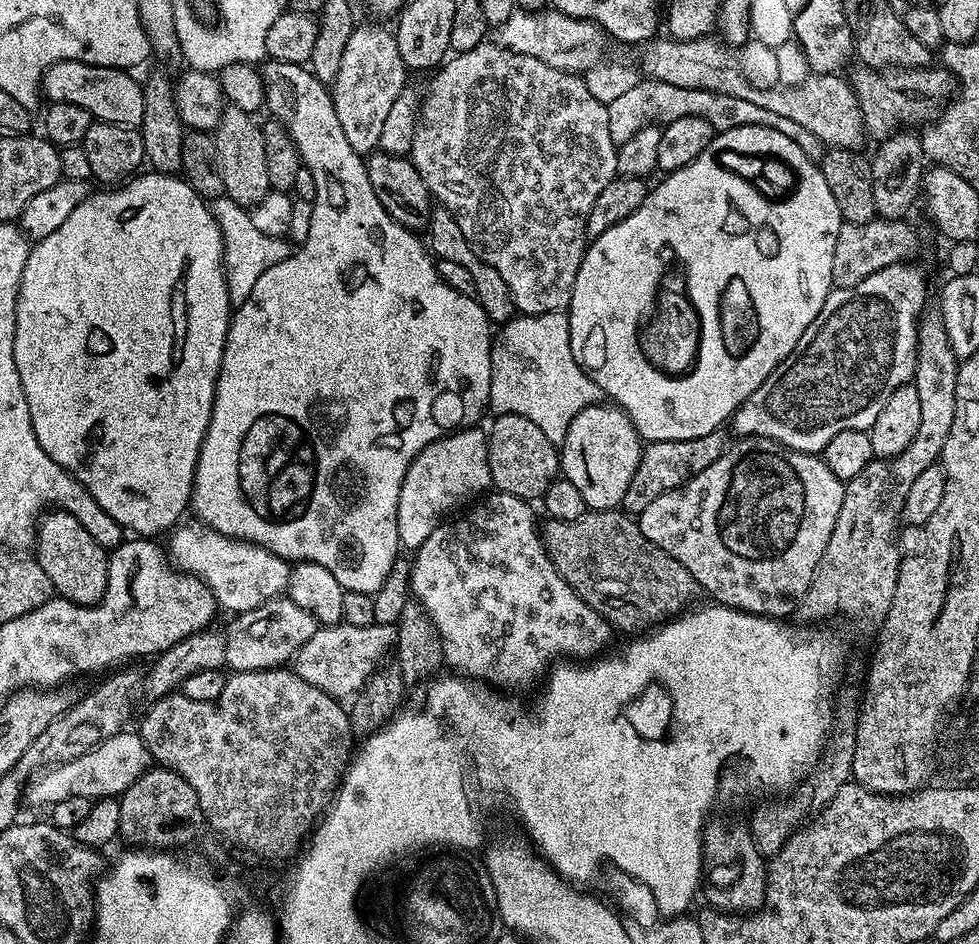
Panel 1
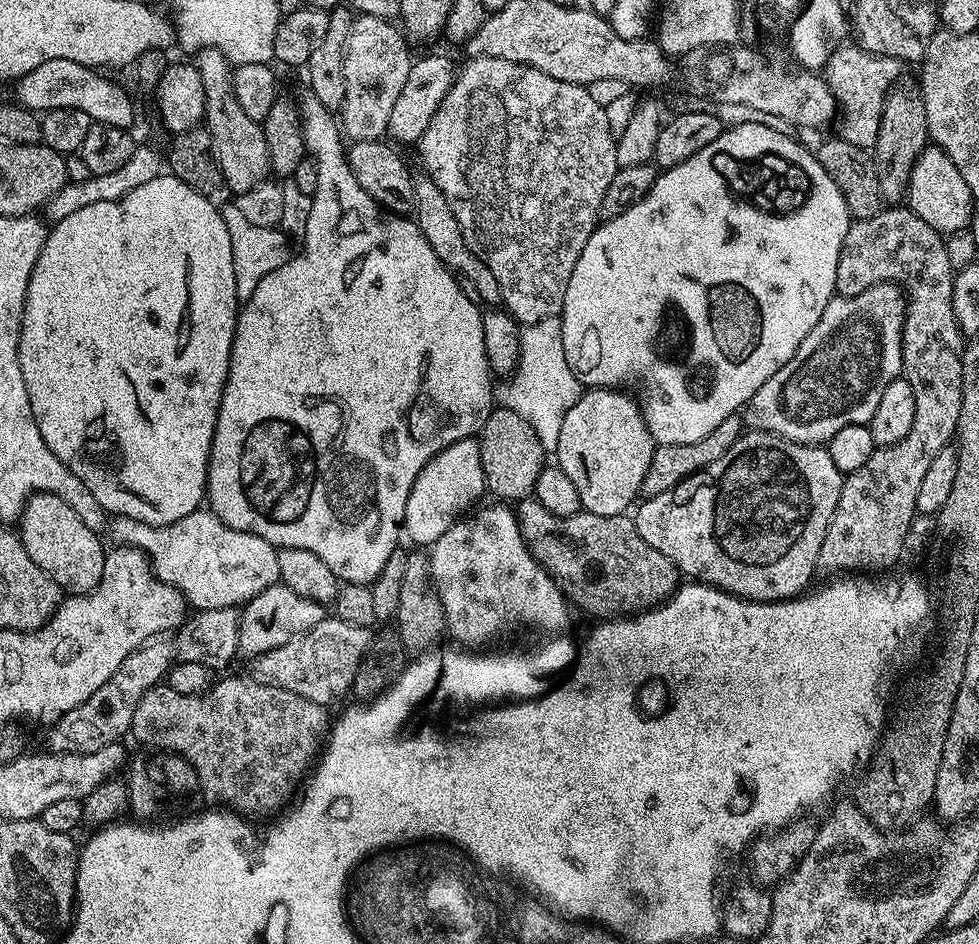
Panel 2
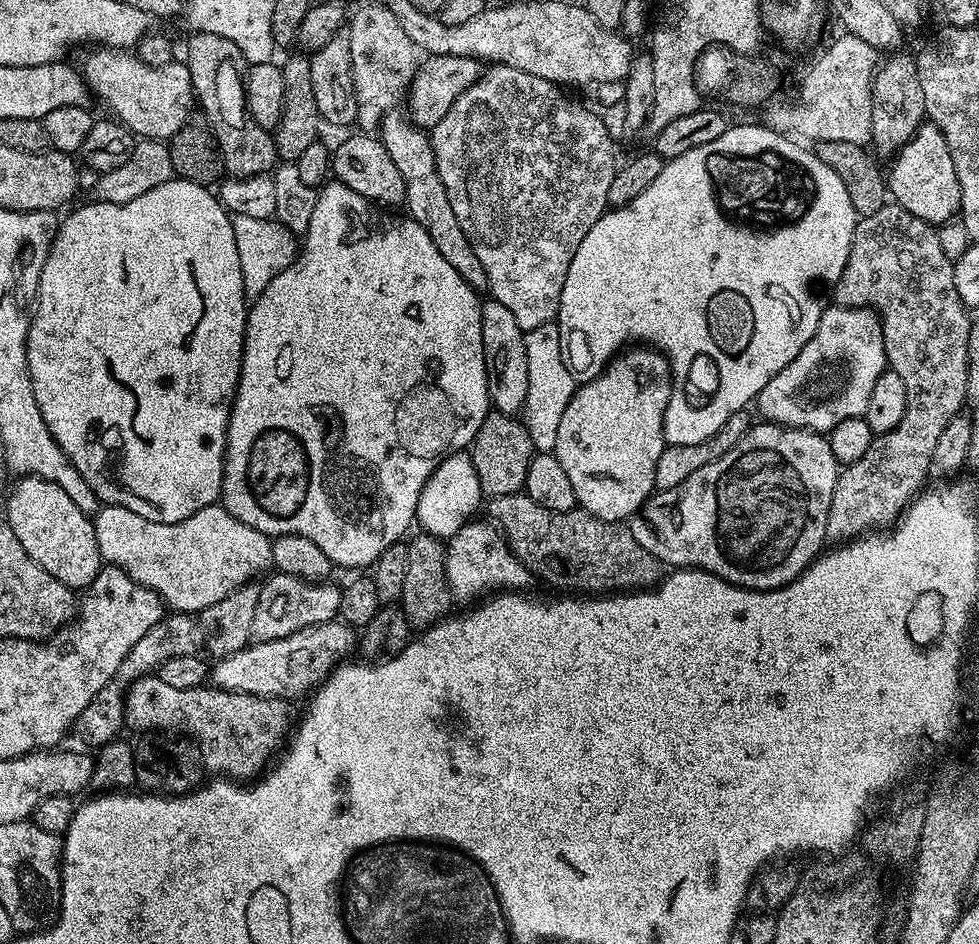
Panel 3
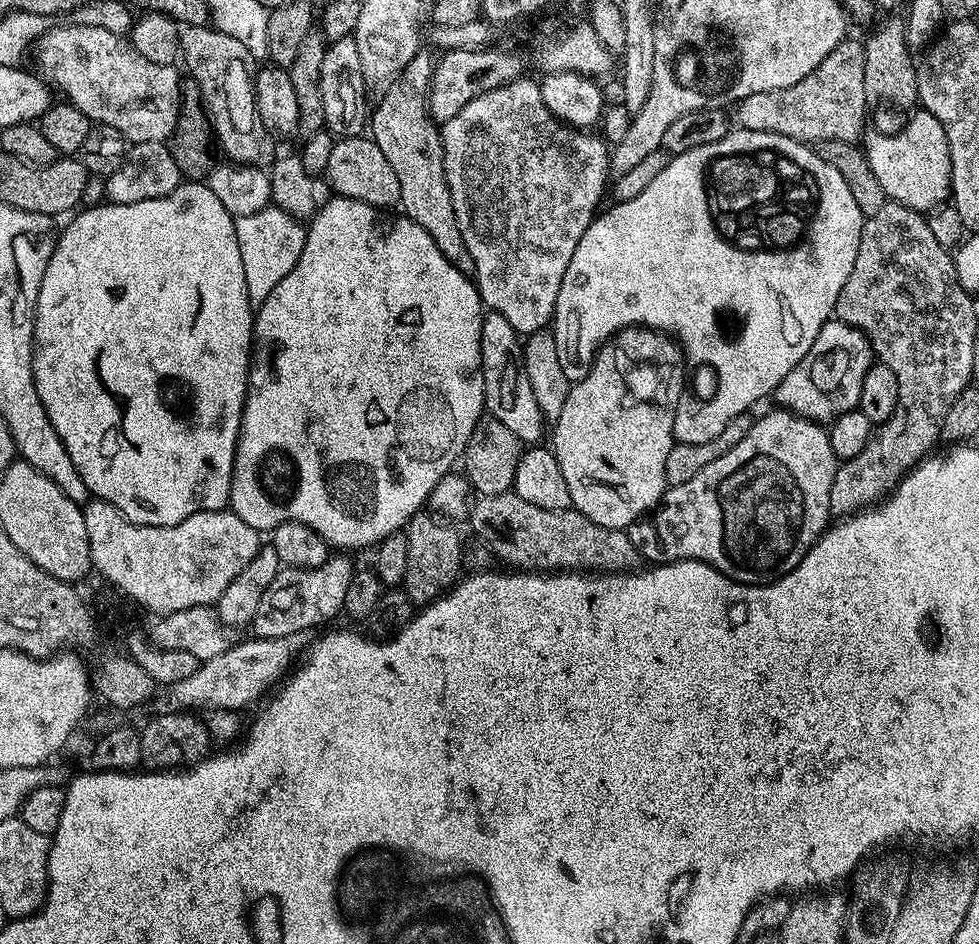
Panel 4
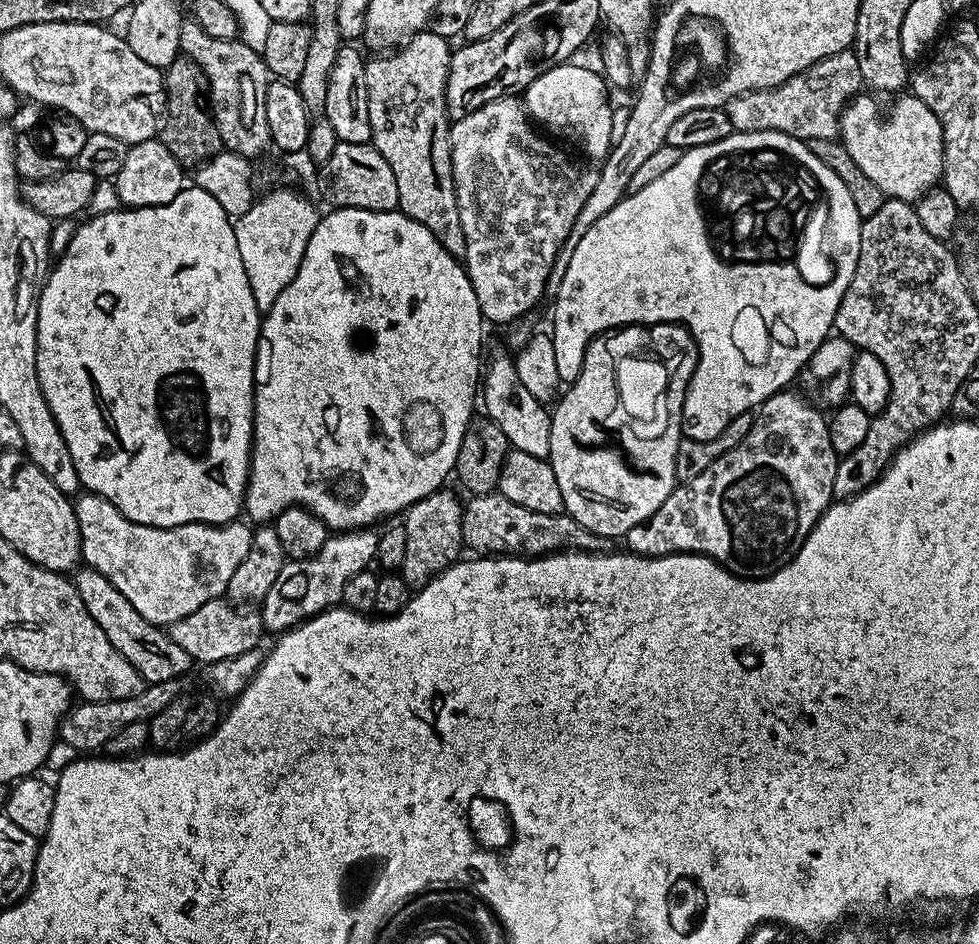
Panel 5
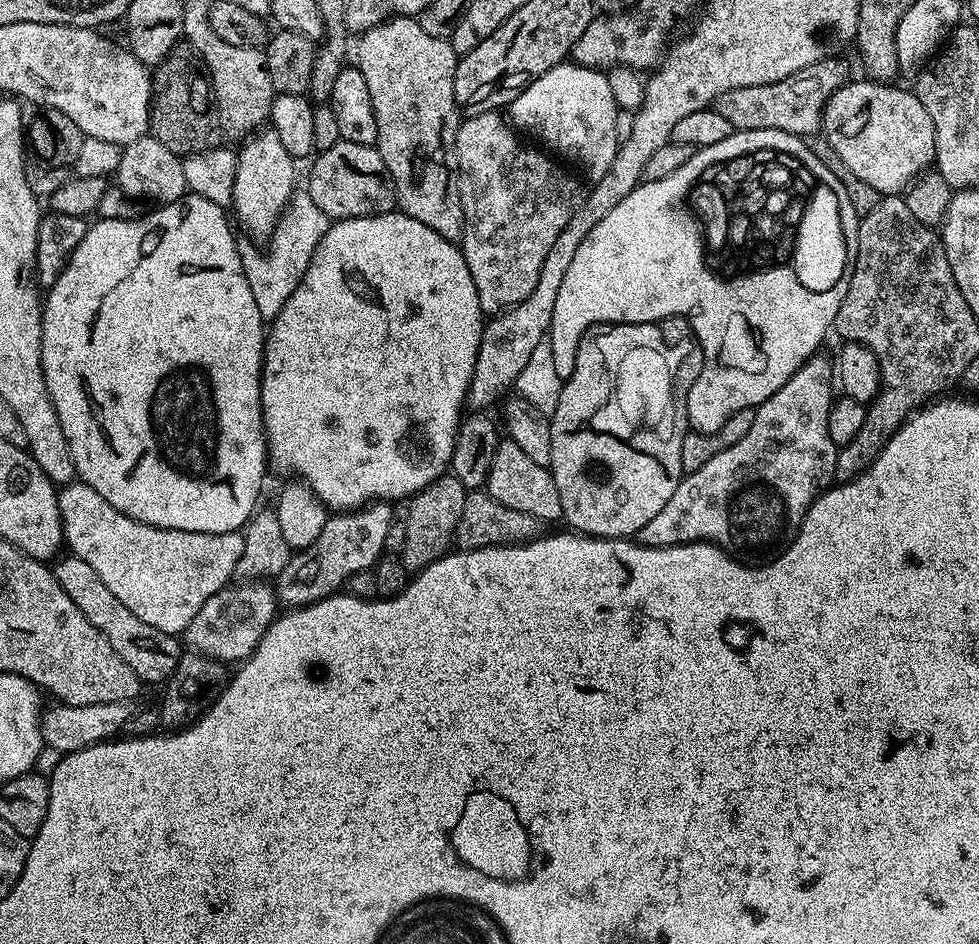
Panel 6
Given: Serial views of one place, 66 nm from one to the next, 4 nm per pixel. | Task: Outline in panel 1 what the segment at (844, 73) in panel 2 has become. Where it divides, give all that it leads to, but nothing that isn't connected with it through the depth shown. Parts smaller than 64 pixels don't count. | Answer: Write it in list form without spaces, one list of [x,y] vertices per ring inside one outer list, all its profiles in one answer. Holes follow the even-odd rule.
[[[942,66],[884,68],[857,67],[850,83],[862,114],[865,133],[879,142],[902,126],[923,126],[943,112],[949,100],[956,95],[956,77]]]

